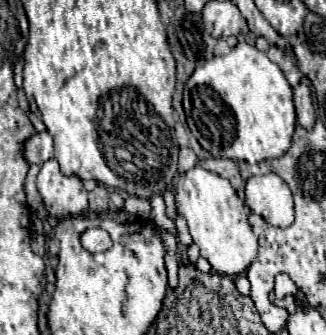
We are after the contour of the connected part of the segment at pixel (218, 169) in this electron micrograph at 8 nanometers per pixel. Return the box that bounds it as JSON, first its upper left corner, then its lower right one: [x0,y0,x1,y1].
[200,158,244,194]

